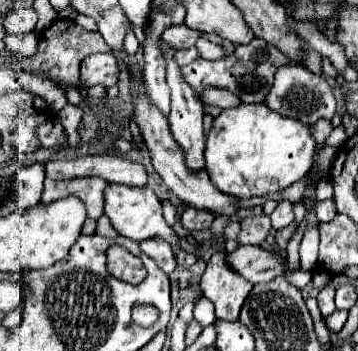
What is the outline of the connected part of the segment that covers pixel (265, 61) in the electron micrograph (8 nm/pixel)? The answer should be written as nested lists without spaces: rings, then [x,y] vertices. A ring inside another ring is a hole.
[[[255,38],[255,42],[251,42],[251,44],[237,46],[235,52],[227,58],[221,58],[221,60],[197,58],[189,66],[183,66],[181,72],[195,92],[201,86],[211,84],[211,86],[219,86],[219,88],[229,88],[233,94],[237,94],[241,98],[241,102],[263,102],[265,96],[269,94],[269,88],[273,86],[273,76],[275,76],[277,68],[281,68],[289,62],[291,60],[281,50],[277,50],[275,46],[267,44],[261,38]]]

